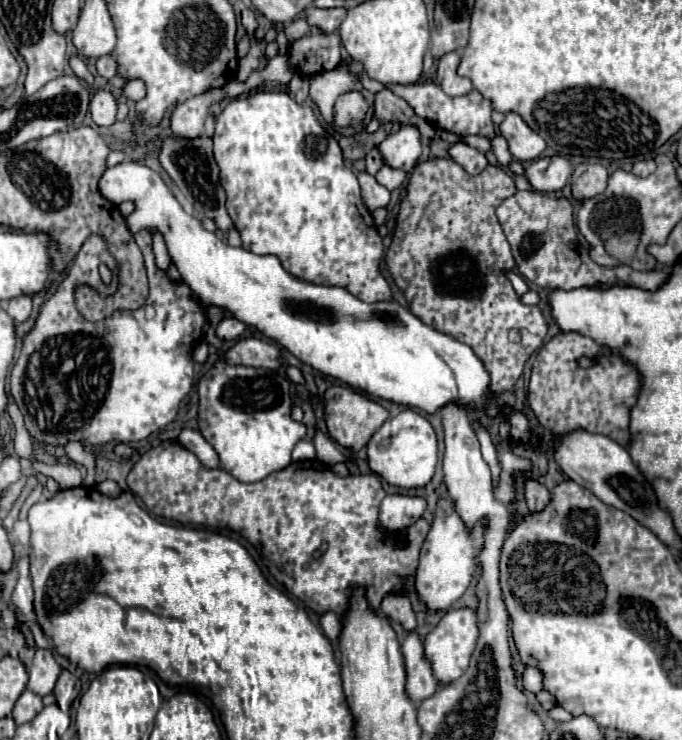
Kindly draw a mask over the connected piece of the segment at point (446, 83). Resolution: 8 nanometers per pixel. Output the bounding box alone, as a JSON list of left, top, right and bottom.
[438,52,472,96]

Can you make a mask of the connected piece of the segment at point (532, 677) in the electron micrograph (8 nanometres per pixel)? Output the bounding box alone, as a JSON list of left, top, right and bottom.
[522,666,542,692]

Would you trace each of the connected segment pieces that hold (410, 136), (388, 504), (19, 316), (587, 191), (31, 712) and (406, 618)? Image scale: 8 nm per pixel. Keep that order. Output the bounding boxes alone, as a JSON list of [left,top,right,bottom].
[[378,126,422,172],[380,494,426,532],[8,296,32,324],[572,164,608,202],[14,690,44,724],[380,594,416,632]]

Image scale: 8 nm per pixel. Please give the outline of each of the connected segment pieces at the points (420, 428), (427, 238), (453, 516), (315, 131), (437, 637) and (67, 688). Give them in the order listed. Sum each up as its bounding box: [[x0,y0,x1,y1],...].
[[368,410,438,488],[386,158,548,394],[416,498,488,610],[214,91,392,302],[424,608,480,684],[54,670,80,712]]

